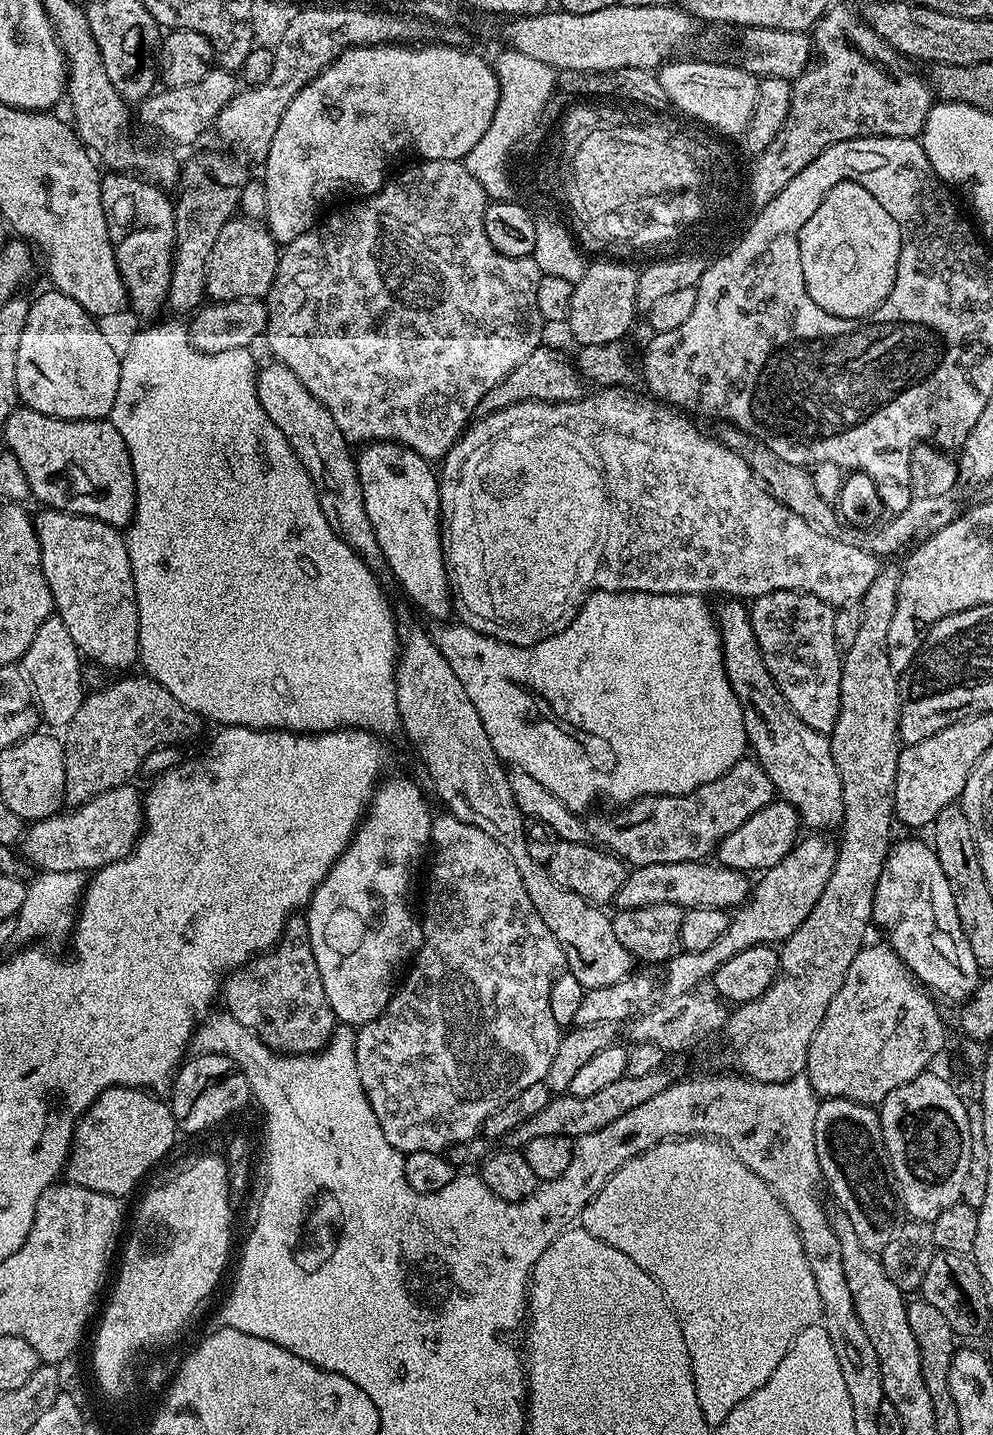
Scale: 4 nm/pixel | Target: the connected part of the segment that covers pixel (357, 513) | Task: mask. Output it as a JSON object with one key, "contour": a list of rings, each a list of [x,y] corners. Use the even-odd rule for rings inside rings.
{"contour":[[[279,362],[271,363],[259,369],[256,378],[258,402],[262,402],[262,408],[266,410],[270,422],[274,422],[278,430],[282,430],[286,442],[290,442],[306,474],[310,474],[320,498],[322,514],[326,514],[326,522],[330,522],[334,534],[338,534],[338,538],[342,538],[346,546],[353,548],[368,563],[369,568],[383,569],[384,555],[378,546],[370,514],[366,514],[364,486],[358,478],[356,456],[351,452],[353,449],[350,442],[342,434],[342,430],[338,430],[338,422],[334,422],[330,410],[326,410],[326,406],[322,406],[322,402],[318,402],[318,398],[314,398],[314,394],[310,394],[306,386],[302,386],[298,374],[294,374],[290,366]]]}

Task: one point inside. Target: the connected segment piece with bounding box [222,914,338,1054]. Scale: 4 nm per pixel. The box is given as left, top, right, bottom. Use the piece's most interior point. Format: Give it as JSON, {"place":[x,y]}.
{"place":[278,996]}

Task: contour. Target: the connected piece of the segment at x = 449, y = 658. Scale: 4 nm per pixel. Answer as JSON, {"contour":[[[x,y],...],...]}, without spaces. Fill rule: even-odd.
{"contour":[[[593,590],[588,593],[575,616],[560,631],[530,646],[495,640],[493,636],[475,632],[459,622],[441,623],[436,629],[431,629],[430,635],[446,662],[450,662],[450,670],[458,674],[458,682],[462,682],[470,702],[474,702],[474,710],[478,710],[478,718],[482,718],[482,726],[486,726],[486,738],[490,738],[490,746],[494,746],[498,758],[509,765],[512,763],[511,767],[515,771],[530,774],[530,778],[535,778],[541,786],[546,786],[546,790],[550,790],[550,794],[554,794],[554,798],[562,801],[571,812],[580,814],[583,813],[583,808],[590,807],[599,796],[617,800],[617,805],[623,806],[641,796],[690,794],[690,790],[712,782],[714,778],[726,774],[730,766],[745,759],[749,746],[744,711],[726,678],[720,631],[713,609],[710,604],[708,608],[704,600],[707,599],[703,595]]]}

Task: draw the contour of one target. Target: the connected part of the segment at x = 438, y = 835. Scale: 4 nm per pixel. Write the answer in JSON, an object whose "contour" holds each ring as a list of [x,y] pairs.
{"contour":[[[437,815],[432,821],[430,848],[433,853],[436,851],[436,857],[433,858],[432,869],[428,872],[424,916],[422,912],[424,941],[420,951],[411,961],[402,983],[393,991],[392,1001],[386,1006],[384,1013],[369,1024],[359,1025],[356,1032],[356,1061],[362,1090],[366,1090],[366,1098],[382,1126],[386,1142],[390,1142],[390,1146],[405,1154],[418,1150],[443,1153],[453,1144],[465,1144],[467,1140],[477,1139],[481,1135],[486,1118],[490,1118],[490,1114],[494,1114],[498,1106],[522,1094],[526,1086],[534,1086],[543,1081],[546,1070],[550,1070],[550,1061],[554,1058],[554,1050],[558,1050],[558,1042],[562,1035],[561,1025],[554,1022],[554,1014],[550,1012],[550,986],[565,967],[558,938],[550,934],[550,926],[546,926],[542,914],[534,910],[534,902],[530,902],[530,894],[526,894],[526,886],[522,886],[522,878],[514,862],[505,852],[503,844],[494,842],[494,838],[482,834],[482,830],[462,822],[457,816],[443,815]]]}

